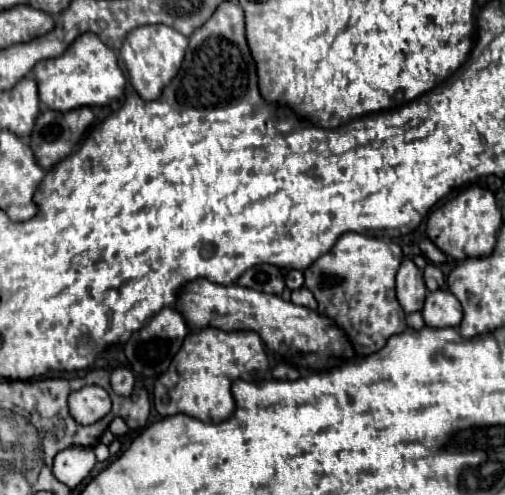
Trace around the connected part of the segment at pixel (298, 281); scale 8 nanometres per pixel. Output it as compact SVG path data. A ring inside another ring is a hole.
M289 270L285 282L287 282L287 288L289 288L289 290L301 288L301 286L303 286L303 272L301 272L301 270Z

